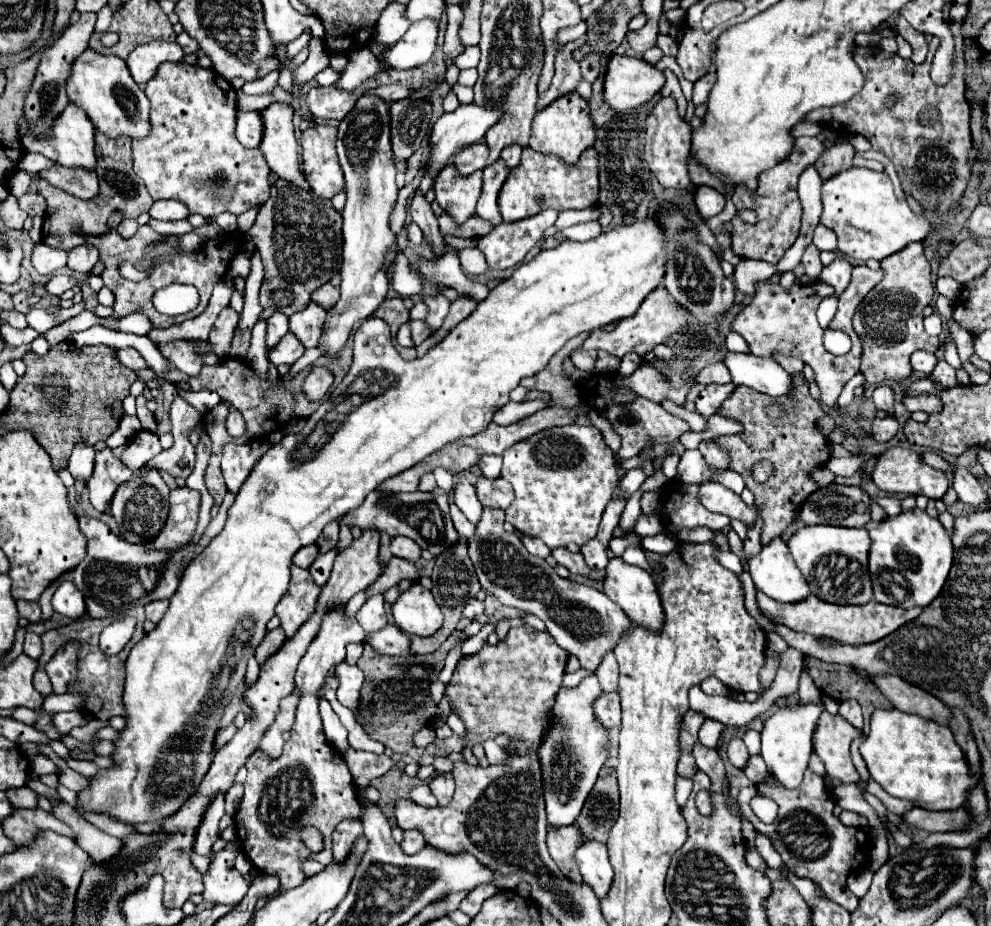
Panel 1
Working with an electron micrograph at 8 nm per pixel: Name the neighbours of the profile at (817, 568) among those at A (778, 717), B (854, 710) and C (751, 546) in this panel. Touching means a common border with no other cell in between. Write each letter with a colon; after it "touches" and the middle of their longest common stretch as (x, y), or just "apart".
A: apart
B: apart
C: apart

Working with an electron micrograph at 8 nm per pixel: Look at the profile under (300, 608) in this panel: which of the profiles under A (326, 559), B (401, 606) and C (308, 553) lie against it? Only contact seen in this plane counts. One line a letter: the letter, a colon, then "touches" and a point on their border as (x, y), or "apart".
A: touches (313, 578)
B: apart
C: touches (299, 566)

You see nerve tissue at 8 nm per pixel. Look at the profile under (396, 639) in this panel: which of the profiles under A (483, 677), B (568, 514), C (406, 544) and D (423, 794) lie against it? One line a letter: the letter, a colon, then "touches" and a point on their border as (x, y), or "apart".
A: apart
B: apart
C: apart
D: apart

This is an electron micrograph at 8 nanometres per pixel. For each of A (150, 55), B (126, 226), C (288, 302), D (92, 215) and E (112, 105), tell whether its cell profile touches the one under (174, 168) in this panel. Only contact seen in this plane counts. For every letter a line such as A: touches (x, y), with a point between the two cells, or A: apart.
A: touches (159, 66)
B: apart
C: touches (268, 195)
D: touches (138, 175)
E: touches (148, 116)

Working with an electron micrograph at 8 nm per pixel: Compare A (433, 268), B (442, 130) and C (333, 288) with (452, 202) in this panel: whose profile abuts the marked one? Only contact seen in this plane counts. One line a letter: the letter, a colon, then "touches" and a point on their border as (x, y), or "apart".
A: apart
B: touches (436, 175)
C: apart

